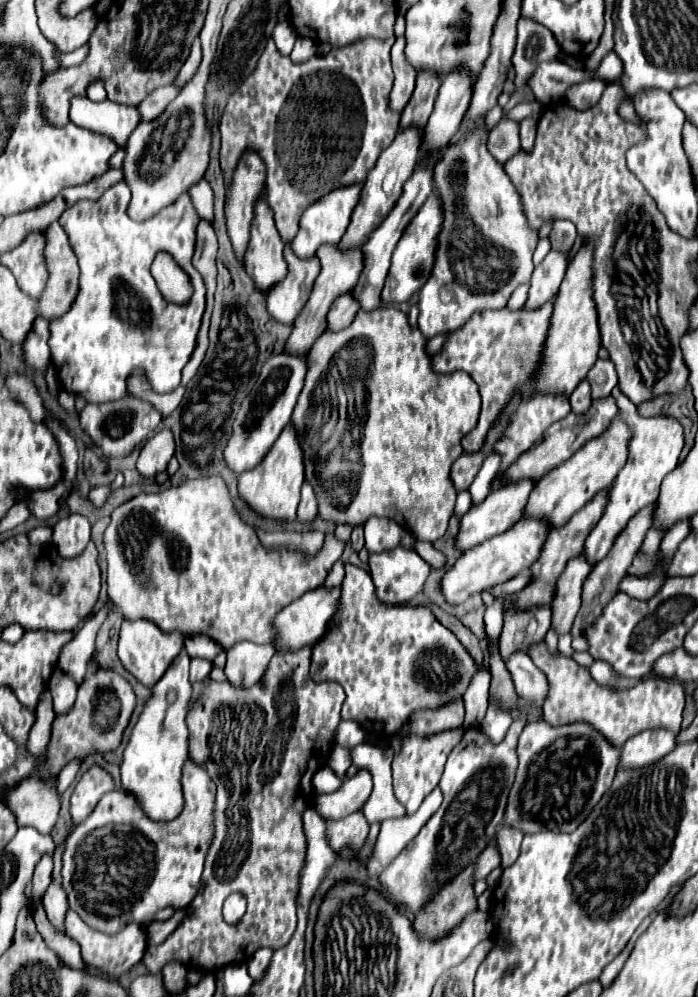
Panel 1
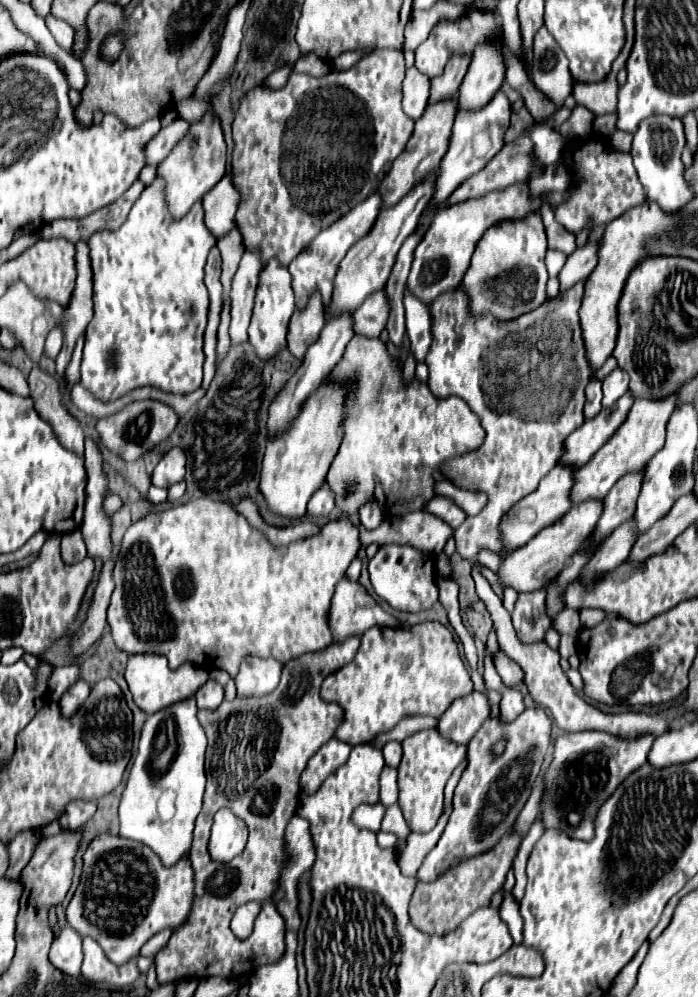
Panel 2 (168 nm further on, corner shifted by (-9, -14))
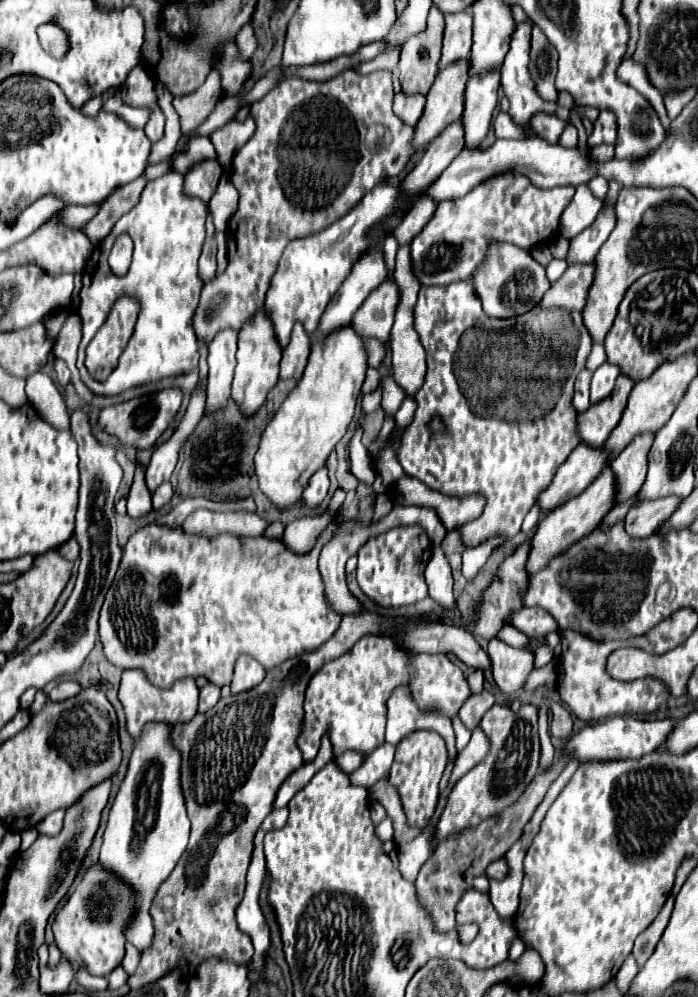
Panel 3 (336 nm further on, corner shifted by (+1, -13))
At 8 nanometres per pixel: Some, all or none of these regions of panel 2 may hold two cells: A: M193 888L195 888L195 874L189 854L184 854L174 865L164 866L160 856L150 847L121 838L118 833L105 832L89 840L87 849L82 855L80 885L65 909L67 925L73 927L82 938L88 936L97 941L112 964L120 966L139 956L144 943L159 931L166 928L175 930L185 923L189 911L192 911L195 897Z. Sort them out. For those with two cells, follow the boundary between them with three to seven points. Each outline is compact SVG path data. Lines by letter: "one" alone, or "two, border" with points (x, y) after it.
A: one

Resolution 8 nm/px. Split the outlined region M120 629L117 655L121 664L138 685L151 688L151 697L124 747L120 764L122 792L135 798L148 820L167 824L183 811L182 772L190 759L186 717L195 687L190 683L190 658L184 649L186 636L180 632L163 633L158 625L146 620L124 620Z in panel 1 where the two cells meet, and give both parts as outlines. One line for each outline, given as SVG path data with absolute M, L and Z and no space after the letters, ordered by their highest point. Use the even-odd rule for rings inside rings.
M124 620L120 629L117 655L121 664L130 676L138 681L138 685L153 688L163 678L167 668L173 664L173 660L182 653L186 636L180 632L163 633L158 625L146 620Z
M185 649L173 660L163 678L151 688L151 697L133 727L120 764L122 792L135 798L144 816L156 824L180 817L184 808L182 772L190 759L190 730L186 722L195 687L190 683L190 658Z

